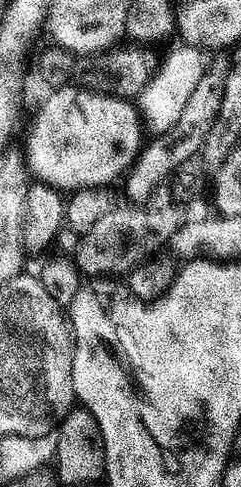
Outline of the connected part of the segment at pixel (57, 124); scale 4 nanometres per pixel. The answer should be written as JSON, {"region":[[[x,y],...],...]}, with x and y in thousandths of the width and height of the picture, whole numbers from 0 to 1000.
{"region":[[[324,175],[249,179],[195,195],[124,253],[100,300],[108,341],[154,374],[286,396],[469,378],[485,359],[539,351],[581,316],[581,273],[598,269],[544,205],[407,195]]]}

